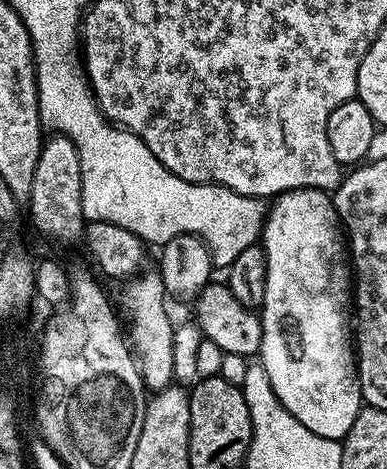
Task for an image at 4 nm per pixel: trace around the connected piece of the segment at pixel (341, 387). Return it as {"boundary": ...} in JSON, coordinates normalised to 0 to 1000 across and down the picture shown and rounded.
{"boundary":[[[760,403],[705,422],[672,507],[687,539],[687,610],[677,678],[672,776],[693,791],[713,851],[796,919],[837,936],[884,940],[910,919],[920,885],[941,870],[925,814],[920,736],[910,725],[910,557],[889,512],[889,488],[850,409],[829,403]]]}

